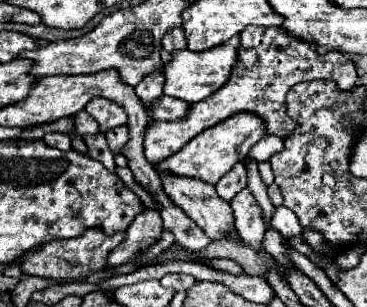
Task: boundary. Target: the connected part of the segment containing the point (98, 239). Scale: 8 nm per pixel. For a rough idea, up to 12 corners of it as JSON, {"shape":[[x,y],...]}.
{"shape":[[89,228],[27,254],[21,268],[61,284],[103,270],[127,232]]}

